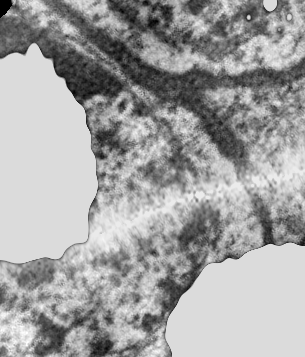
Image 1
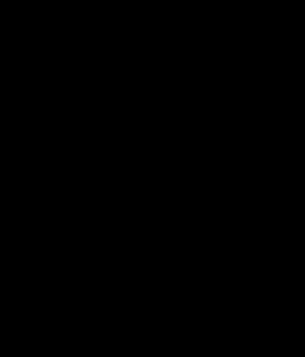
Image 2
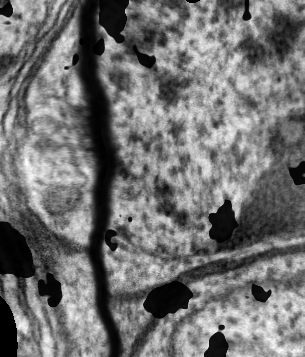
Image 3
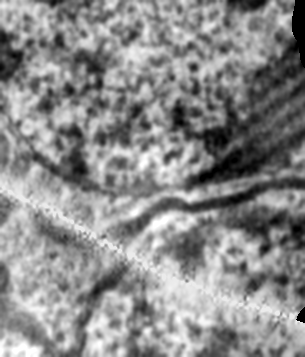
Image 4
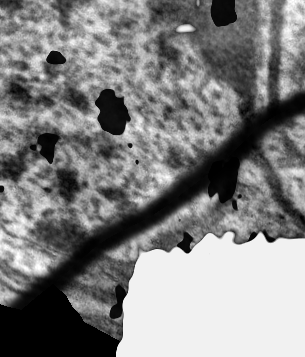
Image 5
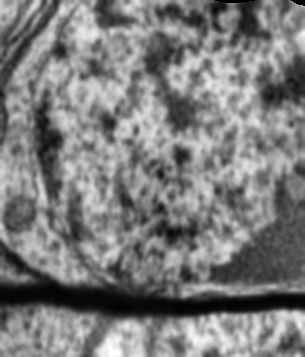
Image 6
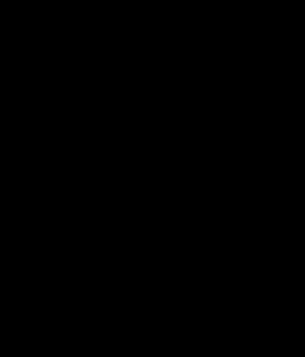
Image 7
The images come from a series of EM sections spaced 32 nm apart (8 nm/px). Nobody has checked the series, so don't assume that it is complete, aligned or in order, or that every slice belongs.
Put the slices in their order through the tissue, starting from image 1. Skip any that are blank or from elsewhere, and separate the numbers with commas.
1, 6, 3, 5, 4

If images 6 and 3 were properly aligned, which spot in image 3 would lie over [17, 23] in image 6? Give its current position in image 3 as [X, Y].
[47, 18]

